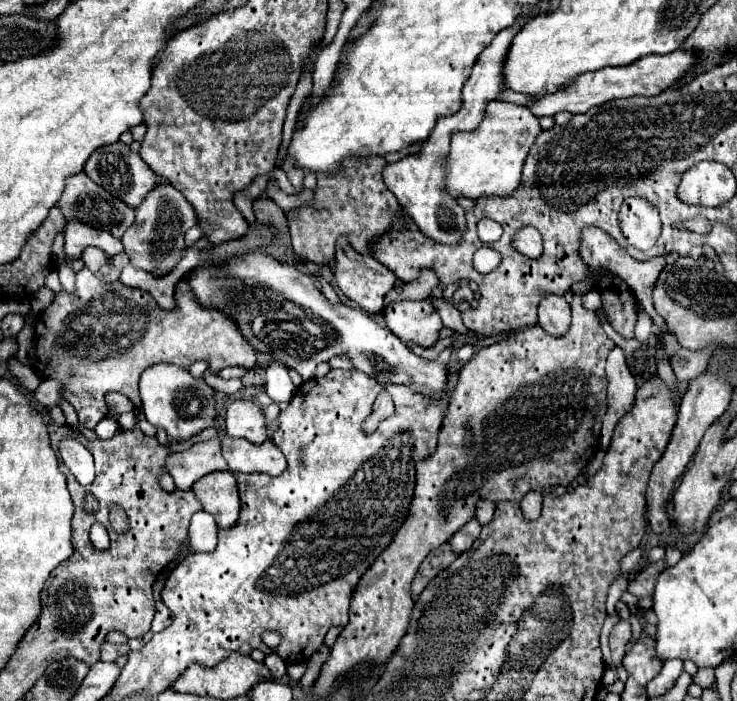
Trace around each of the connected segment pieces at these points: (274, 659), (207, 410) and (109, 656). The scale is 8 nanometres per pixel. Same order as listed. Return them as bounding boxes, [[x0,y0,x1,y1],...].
[[265,652,285,678],[139,364,217,442],[101,644,131,662]]

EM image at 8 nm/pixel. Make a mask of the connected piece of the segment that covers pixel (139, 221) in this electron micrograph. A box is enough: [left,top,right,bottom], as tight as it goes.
[123,182,197,276]

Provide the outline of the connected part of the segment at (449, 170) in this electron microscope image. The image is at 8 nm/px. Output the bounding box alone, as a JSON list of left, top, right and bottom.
[445,102,541,200]

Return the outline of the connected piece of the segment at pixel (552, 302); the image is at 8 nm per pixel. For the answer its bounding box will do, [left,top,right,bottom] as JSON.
[539,294,571,336]

